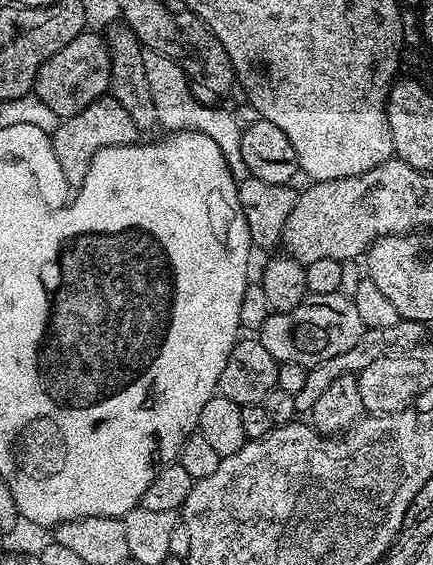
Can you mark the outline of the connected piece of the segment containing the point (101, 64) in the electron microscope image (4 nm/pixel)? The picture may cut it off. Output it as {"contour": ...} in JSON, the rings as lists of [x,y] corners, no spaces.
{"contour":[[[85,31],[70,39],[70,43],[62,47],[62,51],[50,55],[50,59],[42,63],[36,76],[34,95],[42,99],[42,103],[46,103],[50,111],[54,111],[63,119],[78,115],[82,107],[90,107],[90,103],[109,92],[111,84],[112,72],[107,40],[101,34],[99,37],[96,33]]]}

